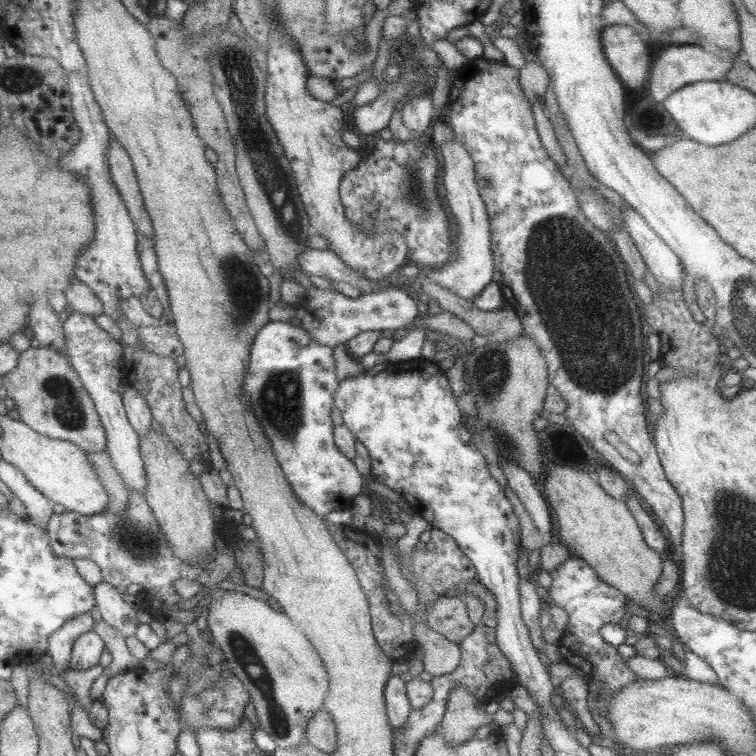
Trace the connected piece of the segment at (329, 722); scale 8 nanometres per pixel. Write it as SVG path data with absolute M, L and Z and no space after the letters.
M321 709L314 714L314 718L308 722L306 741L326 753L332 753L338 742L336 724L328 711Z

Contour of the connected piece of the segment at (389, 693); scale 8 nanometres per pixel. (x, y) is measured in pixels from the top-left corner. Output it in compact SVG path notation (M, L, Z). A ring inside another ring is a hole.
M390 675L384 693L388 722L392 726L392 732L396 732L408 722L408 716L414 709L406 694L406 682L400 675Z

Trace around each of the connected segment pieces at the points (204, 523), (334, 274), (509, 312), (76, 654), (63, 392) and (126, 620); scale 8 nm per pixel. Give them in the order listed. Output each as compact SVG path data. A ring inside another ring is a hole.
M150 427L139 439L146 477L146 502L156 515L174 554L193 565L198 563L205 567L216 556L216 520L198 476L192 472L190 462L180 456L166 433L158 433Z
M309 248L306 252L297 255L297 261L305 275L322 277L329 282L344 282L362 293L380 292L389 285L385 281L374 283L374 281L360 277L354 269L348 267L338 255L329 249L314 250L314 248Z
M422 275L418 277L417 283L429 298L434 298L442 307L443 311L458 316L469 324L476 334L486 336L488 342L510 342L525 332L522 321L517 312L510 306L504 309L483 311L476 308L470 300L451 293L450 290L438 286L430 278Z
M92 630L81 634L74 641L67 668L86 670L98 665L104 649L106 649L105 642L96 631Z
M28 348L18 357L18 364L10 372L3 374L3 385L7 390L7 396L14 400L21 421L31 426L38 434L74 443L87 453L107 448L106 431L97 413L95 402L64 354L50 348Z
M104 580L93 586L93 593L102 618L126 637L134 635L139 625L138 610L122 599L122 593Z

